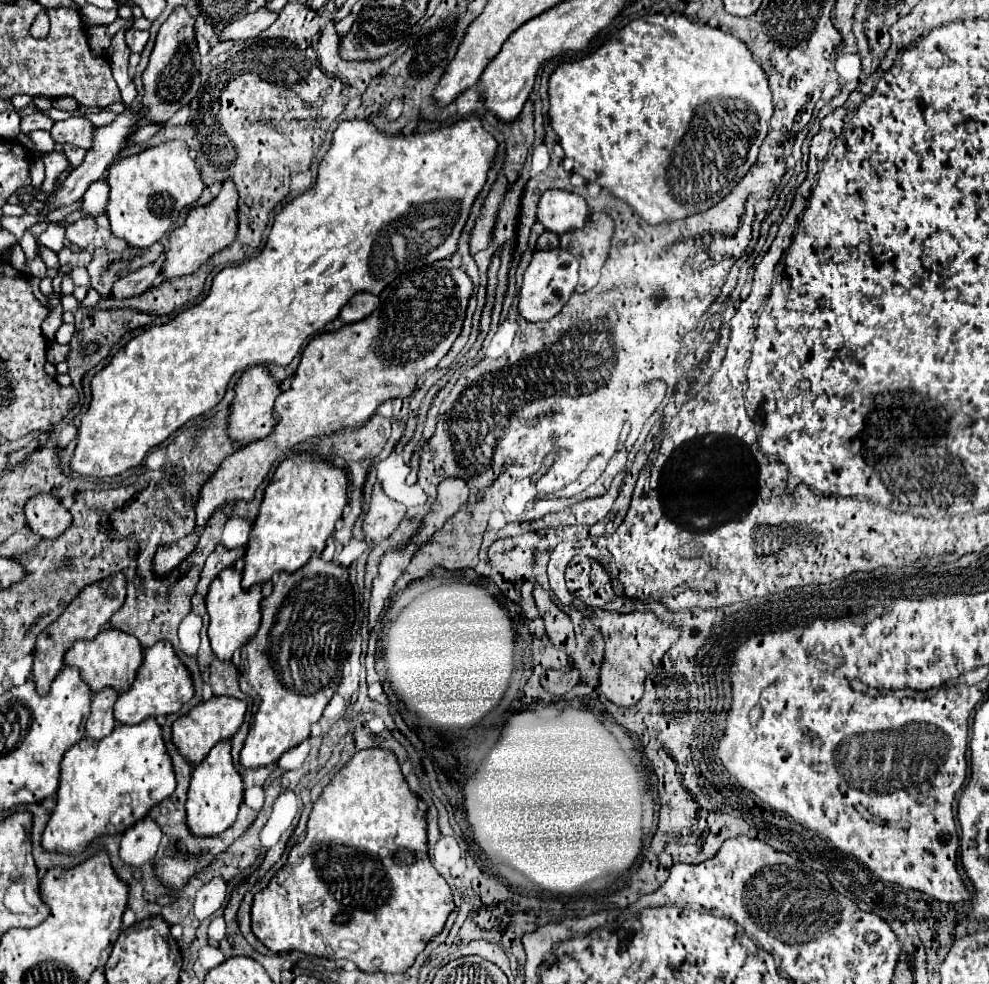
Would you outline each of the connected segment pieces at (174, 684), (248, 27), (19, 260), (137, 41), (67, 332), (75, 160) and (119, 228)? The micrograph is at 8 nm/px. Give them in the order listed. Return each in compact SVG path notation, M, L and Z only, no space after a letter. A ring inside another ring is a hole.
M159 641L157 645L153 645L145 651L143 665L139 667L137 679L131 685L131 689L119 695L119 699L115 703L115 719L119 723L135 725L135 723L145 721L147 717L175 713L181 709L183 703L187 703L193 697L193 693L195 693L195 689L193 689L189 669L175 655L173 645L169 641Z
M267 5L261 7L259 11L245 15L241 21L235 21L233 25L225 27L221 37L223 39L251 39L257 37L261 31L271 27L277 21L277 11L271 11Z
M17 243L17 245L13 245L11 247L11 265L17 269L17 271L21 271L21 273L25 273L23 269L25 269L25 253L23 253L23 249L21 249L21 245Z
M129 29L125 35L125 43L133 53L141 53L145 49L149 41L149 31L137 31L137 29Z
M63 323L63 325L59 327L57 335L55 335L55 341L61 343L61 345L67 345L67 343L73 339L73 335L75 335L75 325L67 325L67 323Z
M65 144L63 145L63 150L69 160L69 163L71 163L71 171L72 165L73 167L81 165L81 163L83 162L83 157L85 157L85 151L83 151L82 148L73 147L73 145Z
M180 140L161 143L137 155L119 159L109 167L107 183L111 187L111 199L107 205L111 233L137 249L157 243L179 219L181 209L195 203L205 189L201 173L189 157L187 143Z

